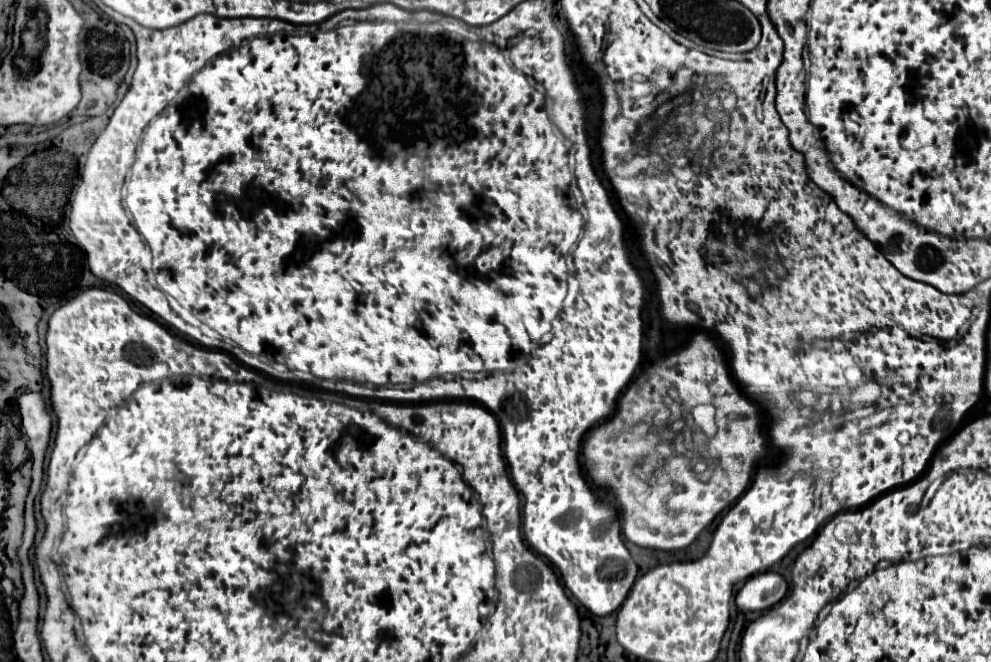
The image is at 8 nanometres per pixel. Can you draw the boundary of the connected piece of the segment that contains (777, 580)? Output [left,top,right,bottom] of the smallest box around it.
[735,571,789,611]

